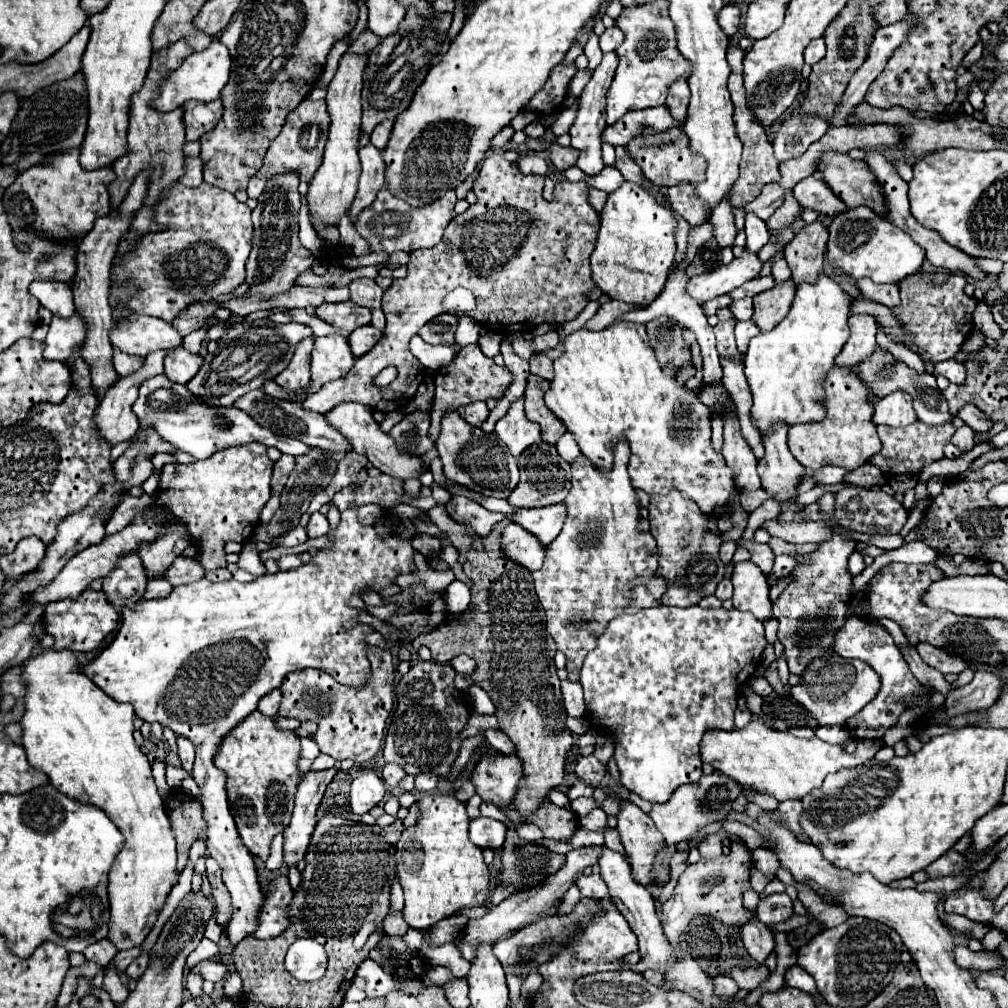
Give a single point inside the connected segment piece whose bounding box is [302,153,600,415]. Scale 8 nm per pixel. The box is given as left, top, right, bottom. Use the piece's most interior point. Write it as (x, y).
(509, 268)

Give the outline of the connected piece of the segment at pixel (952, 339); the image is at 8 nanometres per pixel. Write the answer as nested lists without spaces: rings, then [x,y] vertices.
[[[910,275],[900,283],[902,303],[892,311],[896,317],[902,319],[902,325],[912,335],[912,341],[920,345],[932,361],[952,359],[960,351],[962,341],[968,337],[970,329],[974,327],[972,311],[978,301],[964,295],[964,285],[964,275],[950,275],[942,287],[926,283],[922,275]]]

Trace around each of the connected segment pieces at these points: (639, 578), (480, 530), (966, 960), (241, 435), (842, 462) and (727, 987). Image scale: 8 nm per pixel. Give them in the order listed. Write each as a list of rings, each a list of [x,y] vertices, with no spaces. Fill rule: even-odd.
[[[618,443],[616,447],[614,447],[614,469],[610,471],[610,473],[602,473],[602,471],[598,471],[596,467],[592,467],[586,459],[584,459],[584,455],[572,465],[572,487],[570,487],[570,493],[568,493],[568,497],[566,497],[566,521],[564,521],[564,527],[562,527],[562,531],[560,531],[560,535],[550,543],[550,547],[546,549],[546,559],[544,559],[544,565],[542,565],[542,569],[538,569],[538,571],[534,571],[532,573],[532,579],[534,579],[534,589],[536,589],[536,595],[538,595],[538,601],[540,601],[540,605],[544,607],[544,611],[546,611],[546,631],[552,635],[552,639],[556,641],[556,645],[558,645],[558,651],[562,651],[564,655],[566,655],[566,671],[568,671],[568,679],[570,681],[578,681],[580,679],[580,669],[582,669],[582,663],[584,663],[584,657],[586,657],[586,653],[590,653],[594,647],[596,647],[596,639],[598,639],[598,635],[602,635],[604,633],[604,629],[606,629],[606,625],[614,619],[614,617],[618,617],[618,615],[622,615],[622,613],[636,613],[636,611],[640,611],[640,609],[644,609],[644,607],[656,607],[656,605],[660,605],[660,599],[662,599],[662,595],[666,593],[666,589],[668,589],[668,583],[664,581],[664,579],[658,579],[656,577],[656,567],[658,567],[658,553],[656,553],[656,539],[650,535],[650,533],[640,533],[638,529],[636,529],[636,525],[638,525],[638,499],[636,499],[636,491],[634,491],[634,487],[632,487],[632,483],[630,483],[630,477],[628,477],[628,459],[630,459],[630,447],[626,447],[626,443]]]
[[[452,497],[446,503],[446,511],[448,515],[456,521],[456,523],[468,523],[478,535],[488,535],[492,525],[498,521],[504,521],[506,515],[502,513],[490,513],[484,507],[480,507],[478,503],[466,499],[466,497]]]
[[[956,947],[956,963],[968,971],[994,971],[1004,965],[1004,957],[1000,953],[980,951],[974,953],[968,947]]]
[[[156,375],[146,379],[140,385],[140,397],[134,403],[134,413],[140,419],[140,427],[146,429],[150,425],[162,425],[156,427],[156,431],[164,437],[164,441],[172,443],[174,447],[178,447],[180,451],[186,451],[190,455],[194,455],[196,459],[208,459],[212,457],[216,451],[228,449],[228,447],[236,447],[236,445],[248,445],[252,441],[258,441],[266,447],[276,447],[282,453],[288,455],[302,455],[306,451],[310,451],[308,445],[302,445],[302,441],[298,443],[298,439],[290,439],[290,437],[282,437],[272,433],[270,429],[260,427],[248,413],[244,413],[242,409],[230,407],[230,409],[214,409],[208,405],[202,405],[200,401],[194,401],[194,395],[188,393],[188,389],[184,385],[172,383],[166,375]],[[158,389],[174,389],[174,397],[172,403],[162,403],[158,407],[152,407],[152,393]]]
[[[832,367],[826,381],[826,409],[828,415],[822,423],[810,425],[794,425],[788,431],[788,447],[790,453],[806,467],[820,469],[824,465],[838,465],[848,471],[858,469],[868,463],[880,449],[880,439],[876,435],[876,427],[872,425],[874,405],[870,401],[868,387],[846,367]]]
[[[714,977],[714,985],[716,985],[716,995],[718,997],[732,997],[740,989],[736,985],[736,981],[726,979],[726,977]]]

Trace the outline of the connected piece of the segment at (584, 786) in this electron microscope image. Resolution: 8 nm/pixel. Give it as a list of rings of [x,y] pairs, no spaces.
[[[576,781],[572,787],[570,787],[570,791],[568,791],[568,799],[570,801],[574,801],[574,799],[578,799],[578,797],[592,797],[592,791],[594,791],[594,787],[592,785],[588,785],[588,783],[584,783],[584,781]]]

